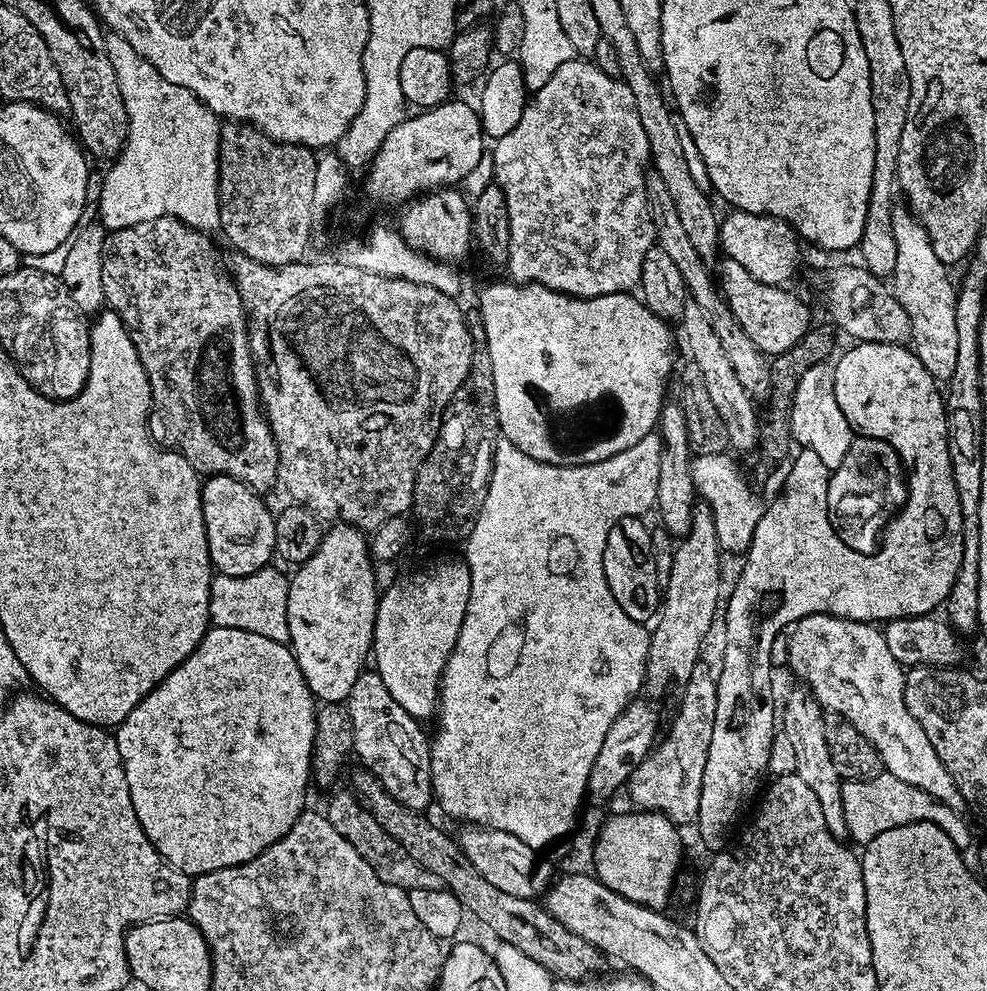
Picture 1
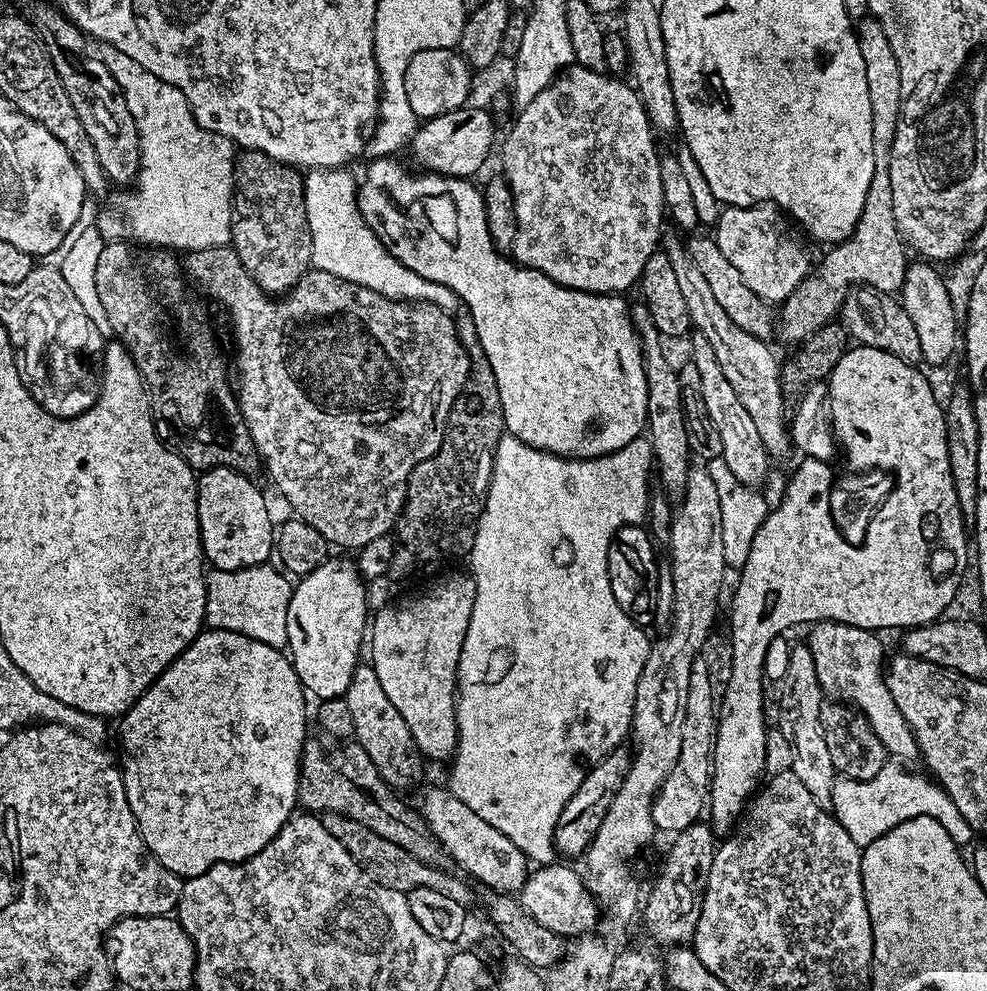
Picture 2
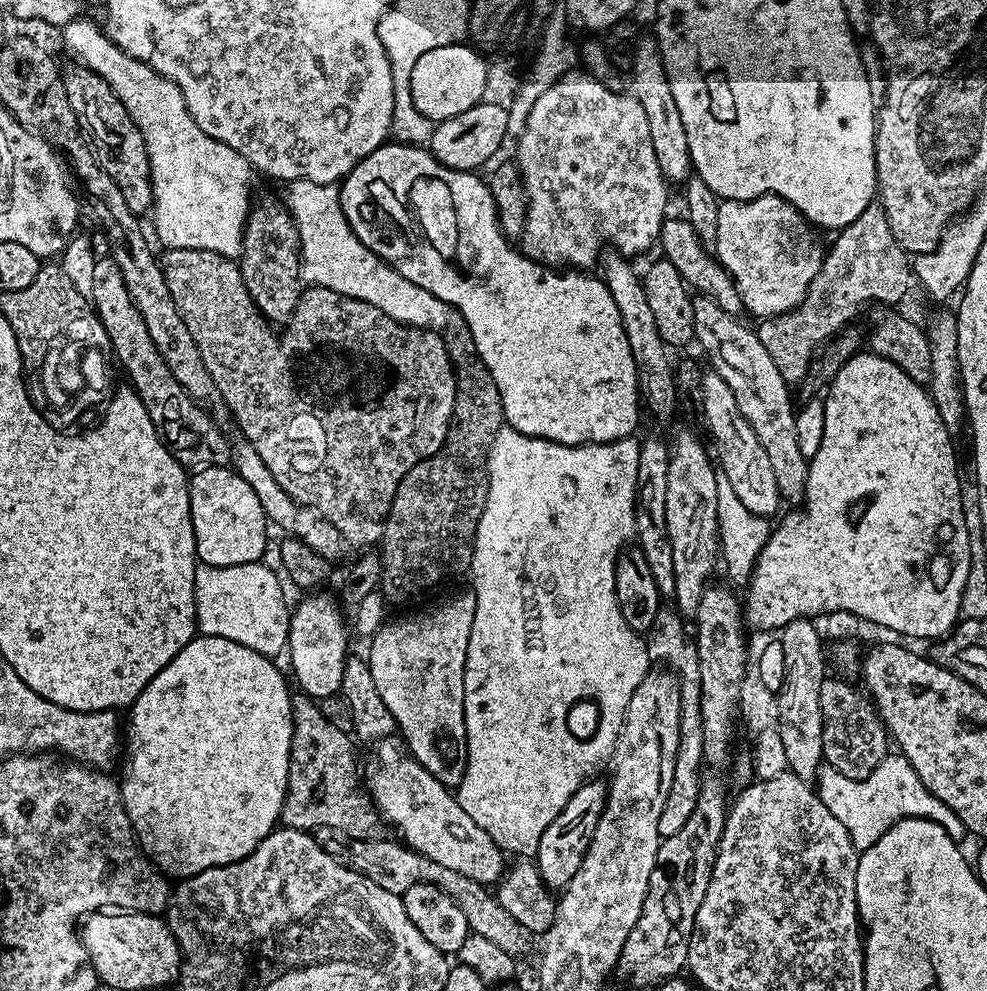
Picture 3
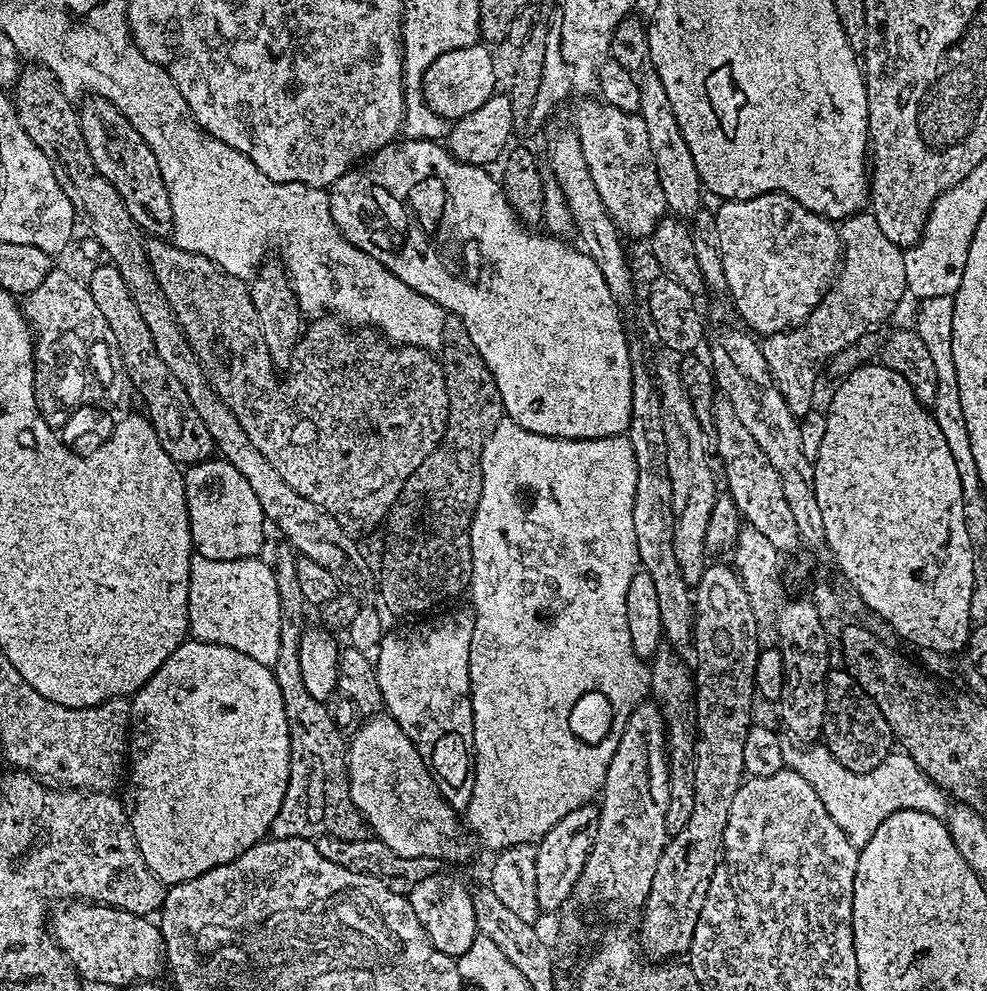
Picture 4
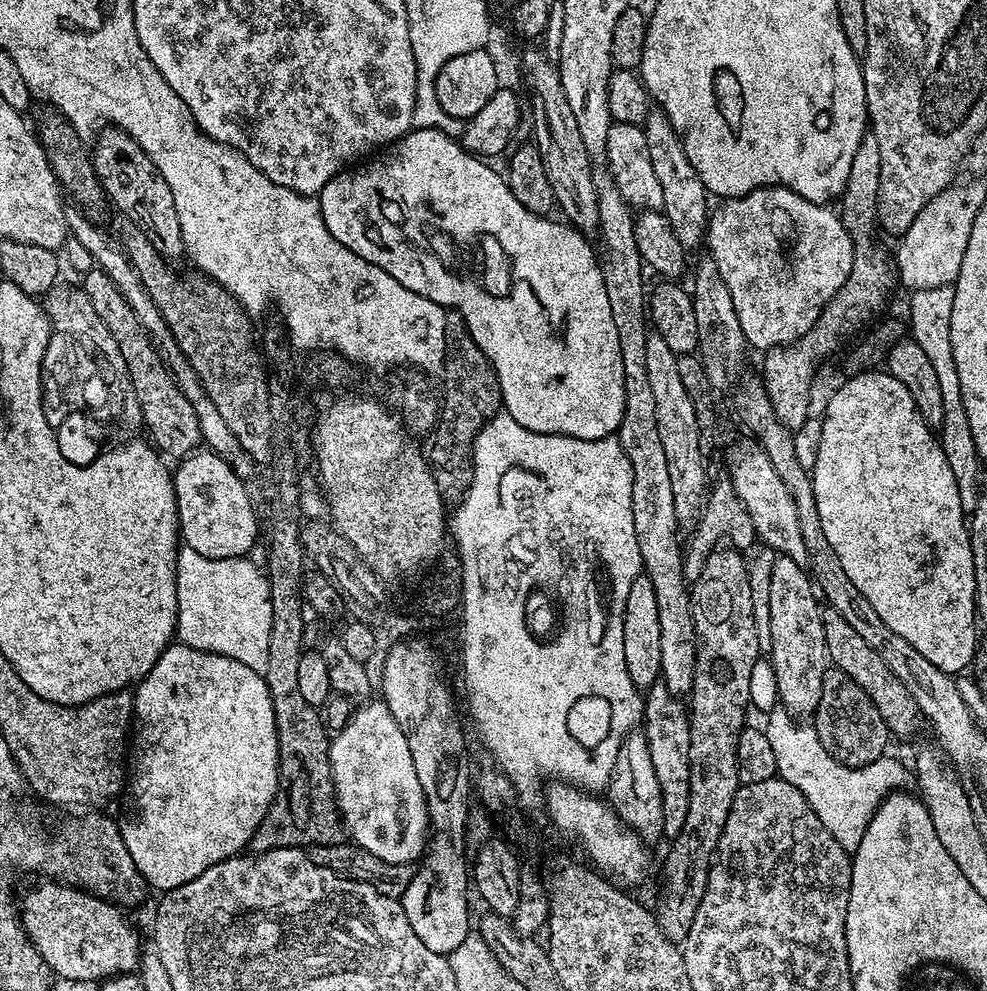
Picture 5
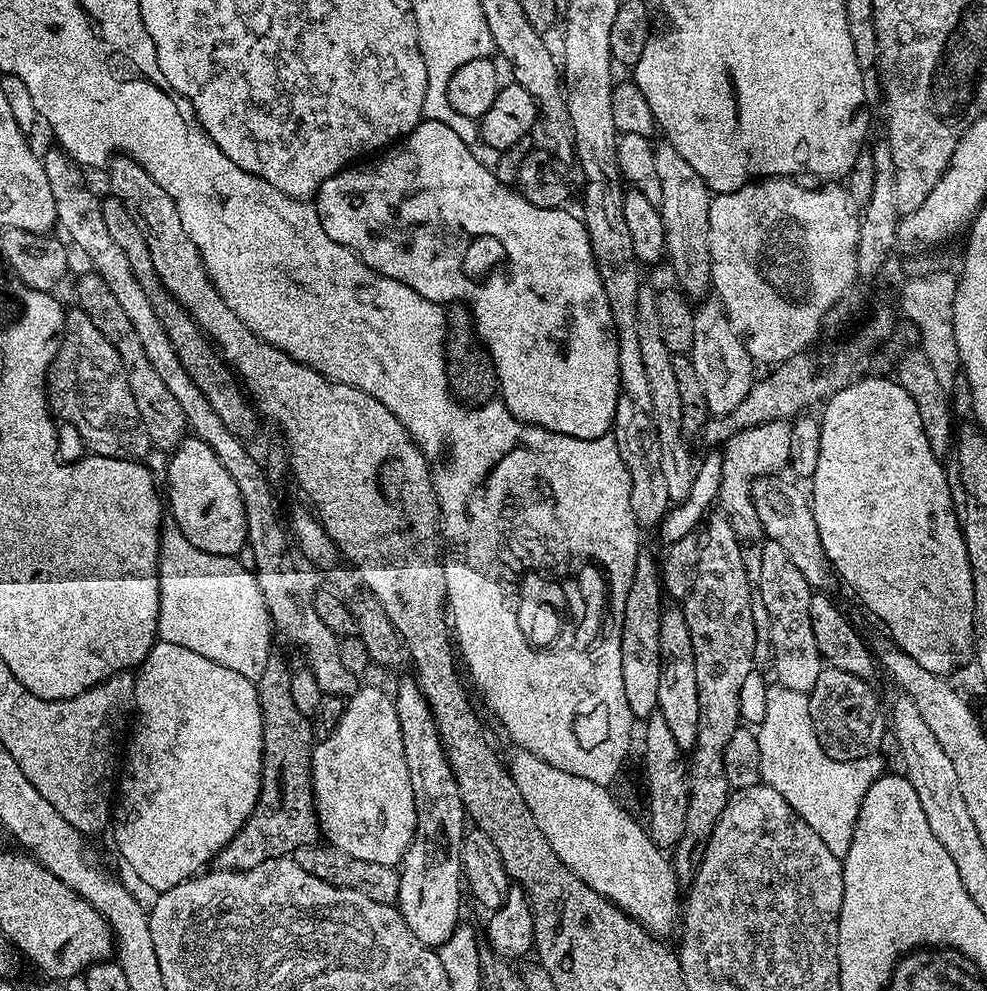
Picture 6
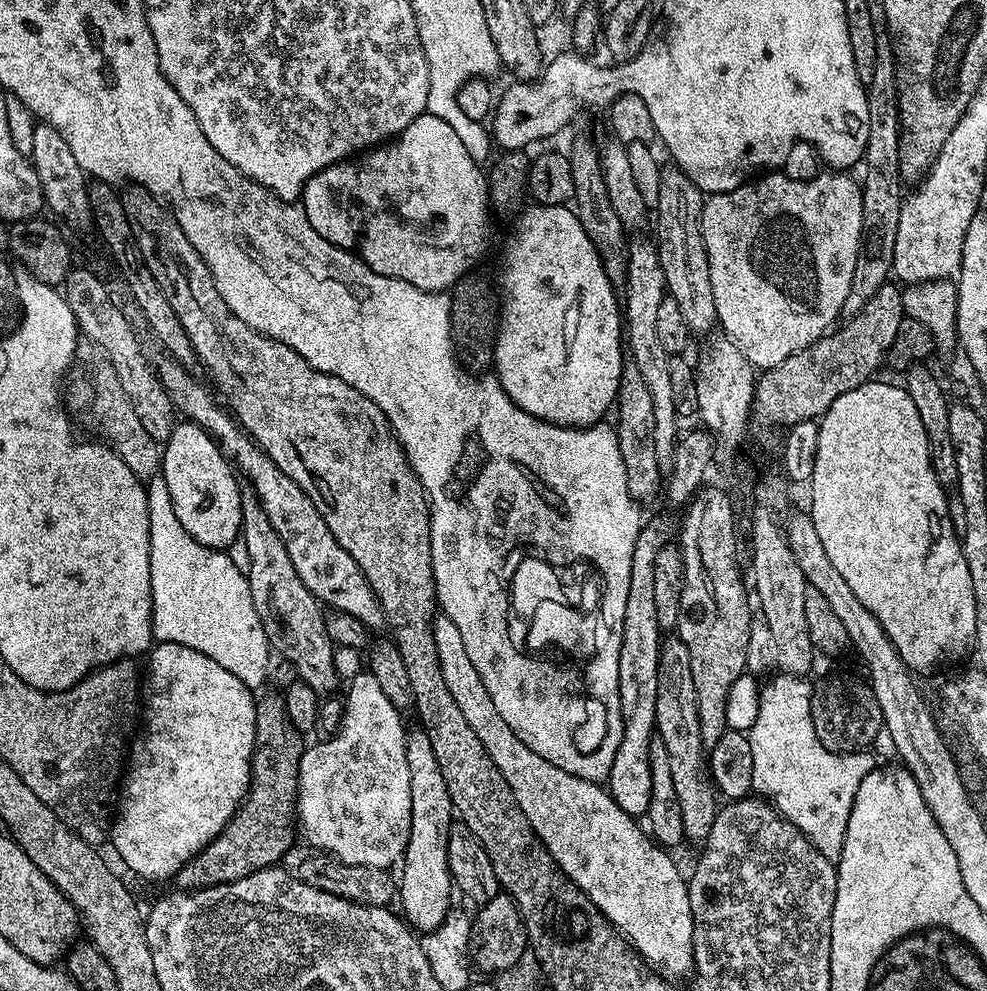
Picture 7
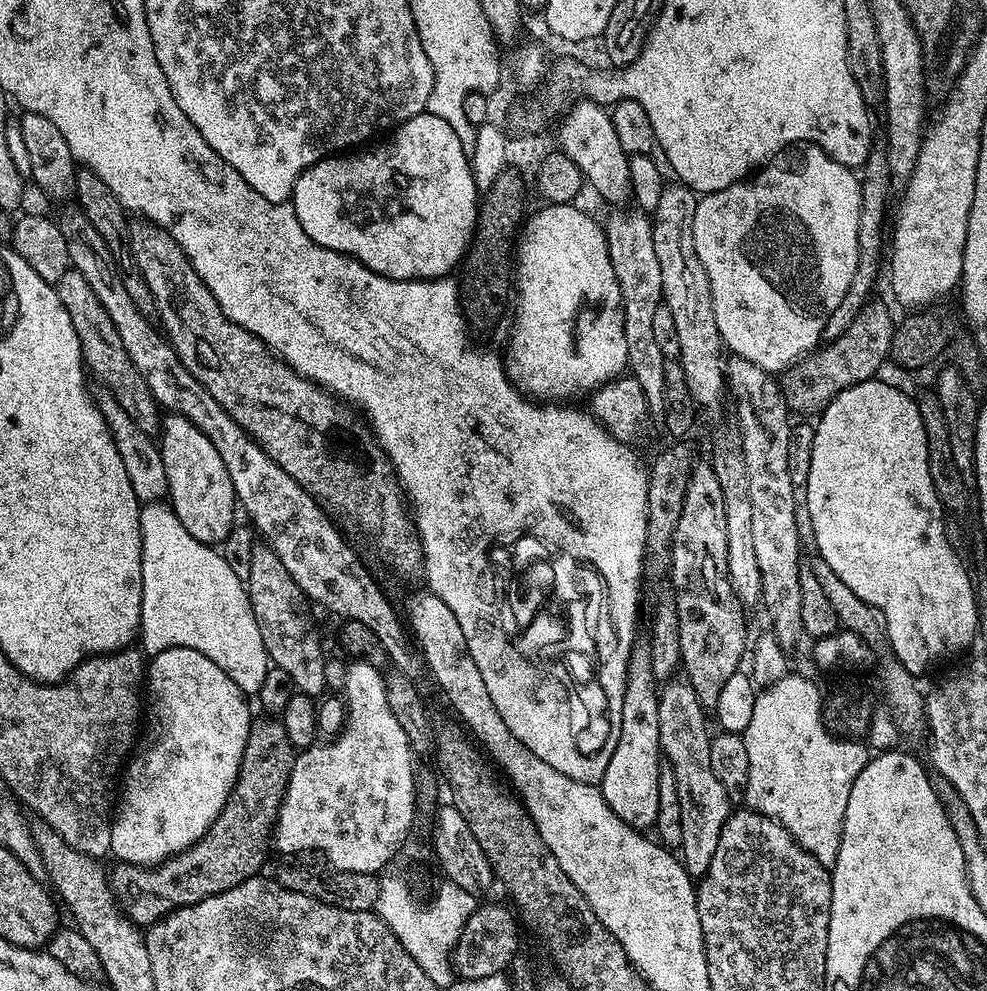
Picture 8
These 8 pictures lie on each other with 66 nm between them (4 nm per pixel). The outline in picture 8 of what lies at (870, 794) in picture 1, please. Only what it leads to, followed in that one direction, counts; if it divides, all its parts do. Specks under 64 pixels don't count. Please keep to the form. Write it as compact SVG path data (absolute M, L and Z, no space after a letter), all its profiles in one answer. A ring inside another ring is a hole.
M786 674L770 687L759 689L755 698L750 724L742 733L748 759L748 777L742 789L744 800L748 803L745 805L761 812L763 816L771 816L818 863L831 866L836 863L836 854L840 849L840 831L844 825L850 786L854 778L858 778L861 770L868 765L869 749L863 743L860 745L860 742L837 738L829 733L822 719L820 688L804 676Z

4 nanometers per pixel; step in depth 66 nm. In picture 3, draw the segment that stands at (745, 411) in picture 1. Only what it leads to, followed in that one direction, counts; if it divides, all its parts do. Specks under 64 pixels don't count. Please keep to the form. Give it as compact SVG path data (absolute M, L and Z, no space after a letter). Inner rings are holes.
M708 370L700 378L699 400L700 408L704 411L704 424L716 443L714 456L718 461L719 471L726 478L730 478L734 494L738 494L738 498L748 510L759 516L772 518L782 505L774 469L770 466L769 456L758 442L757 435L750 428L750 422L742 416L741 410L738 410L737 399L734 398L732 389L718 373Z

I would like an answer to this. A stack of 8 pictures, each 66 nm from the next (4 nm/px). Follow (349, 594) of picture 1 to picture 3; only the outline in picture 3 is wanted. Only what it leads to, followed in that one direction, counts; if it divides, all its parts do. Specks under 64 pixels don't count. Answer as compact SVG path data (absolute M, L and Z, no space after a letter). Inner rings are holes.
M324 590L317 591L315 594L308 594L304 601L300 605L295 605L294 608L294 648L296 644L296 680L300 685L298 685L299 691L305 692L307 696L315 698L317 701L324 701L328 696L335 696L340 692L340 687L342 686L342 678L344 677L344 662L346 657L349 655L350 649L348 649L348 630L350 634L350 628L344 625L344 616L340 613L340 608L336 605L336 600L332 596L327 596Z

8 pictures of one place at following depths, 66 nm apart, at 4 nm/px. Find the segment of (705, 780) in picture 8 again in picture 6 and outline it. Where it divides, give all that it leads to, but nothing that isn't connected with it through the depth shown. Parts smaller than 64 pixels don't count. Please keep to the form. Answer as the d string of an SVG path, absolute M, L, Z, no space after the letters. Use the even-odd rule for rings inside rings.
M665 607L660 613L660 629L658 630L658 646L660 647L660 677L658 678L659 713L666 718L666 724L674 733L674 740L685 750L696 747L698 738L698 678L694 670L694 642L690 638L690 626L686 626L683 607Z

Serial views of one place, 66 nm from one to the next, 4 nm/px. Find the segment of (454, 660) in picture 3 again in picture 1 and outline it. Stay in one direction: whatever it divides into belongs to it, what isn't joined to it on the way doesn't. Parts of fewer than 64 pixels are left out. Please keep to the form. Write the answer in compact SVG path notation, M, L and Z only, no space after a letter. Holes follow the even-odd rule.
M463 559L444 560L409 576L400 574L392 586L379 593L370 653L371 659L376 659L374 671L386 682L394 702L416 720L427 722L437 715L440 679L458 642L469 602L470 570Z

